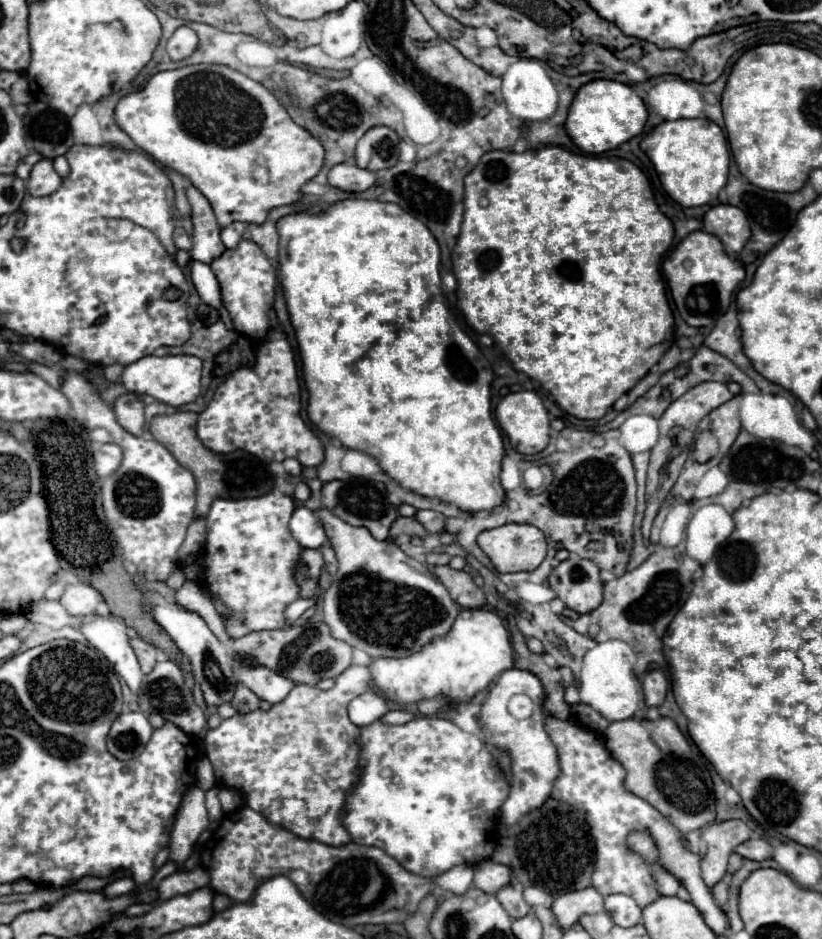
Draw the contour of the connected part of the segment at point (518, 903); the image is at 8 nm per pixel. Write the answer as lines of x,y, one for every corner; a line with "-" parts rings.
508,886
502,888
496,896
502,900
502,906
510,912
510,916
518,918
518,916
524,916
528,912
528,906
524,900
520,900
520,894
518,892
512,894
512,890
508,890

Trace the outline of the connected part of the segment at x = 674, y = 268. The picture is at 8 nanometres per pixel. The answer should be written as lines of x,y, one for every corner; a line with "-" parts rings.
696,230
688,234
674,250
668,252
662,264
662,272
670,286
676,310
690,326
708,326
712,328
716,320
728,310
732,294
738,284
744,280
744,268
732,260
714,234

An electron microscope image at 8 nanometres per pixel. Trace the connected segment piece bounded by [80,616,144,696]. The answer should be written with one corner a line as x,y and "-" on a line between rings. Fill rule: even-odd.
94,616
82,626
80,632
86,636
90,646
94,646
96,650
100,650
106,656
106,660
112,664
116,674
124,678
124,682
136,696
144,674
138,666
138,660
136,660
136,654
134,654
130,642
128,642
126,628
112,618

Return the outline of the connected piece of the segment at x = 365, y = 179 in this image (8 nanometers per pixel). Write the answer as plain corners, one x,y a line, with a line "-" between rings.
340,162
338,166
332,166
328,172
328,184
336,186
346,192
362,192
368,190
376,182
376,174
370,170
362,170
356,164

